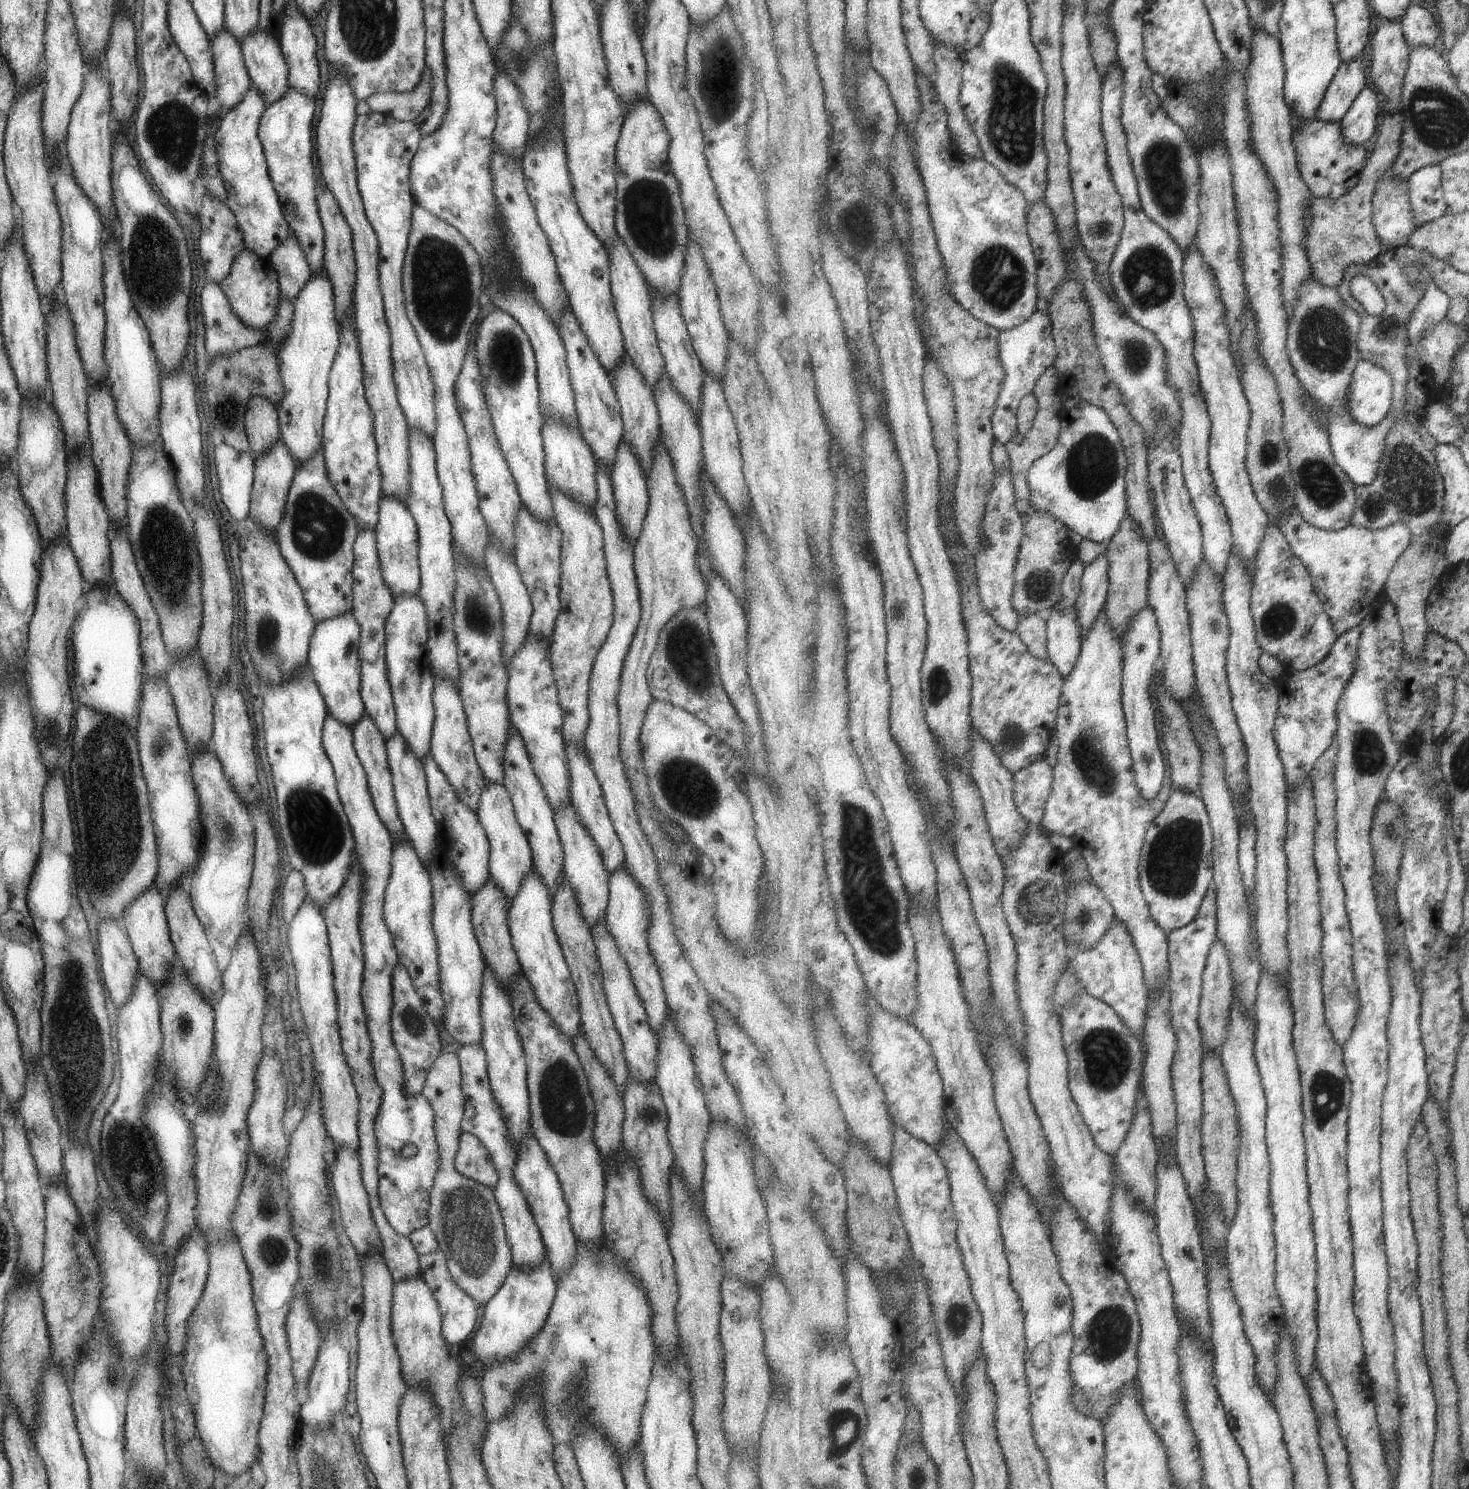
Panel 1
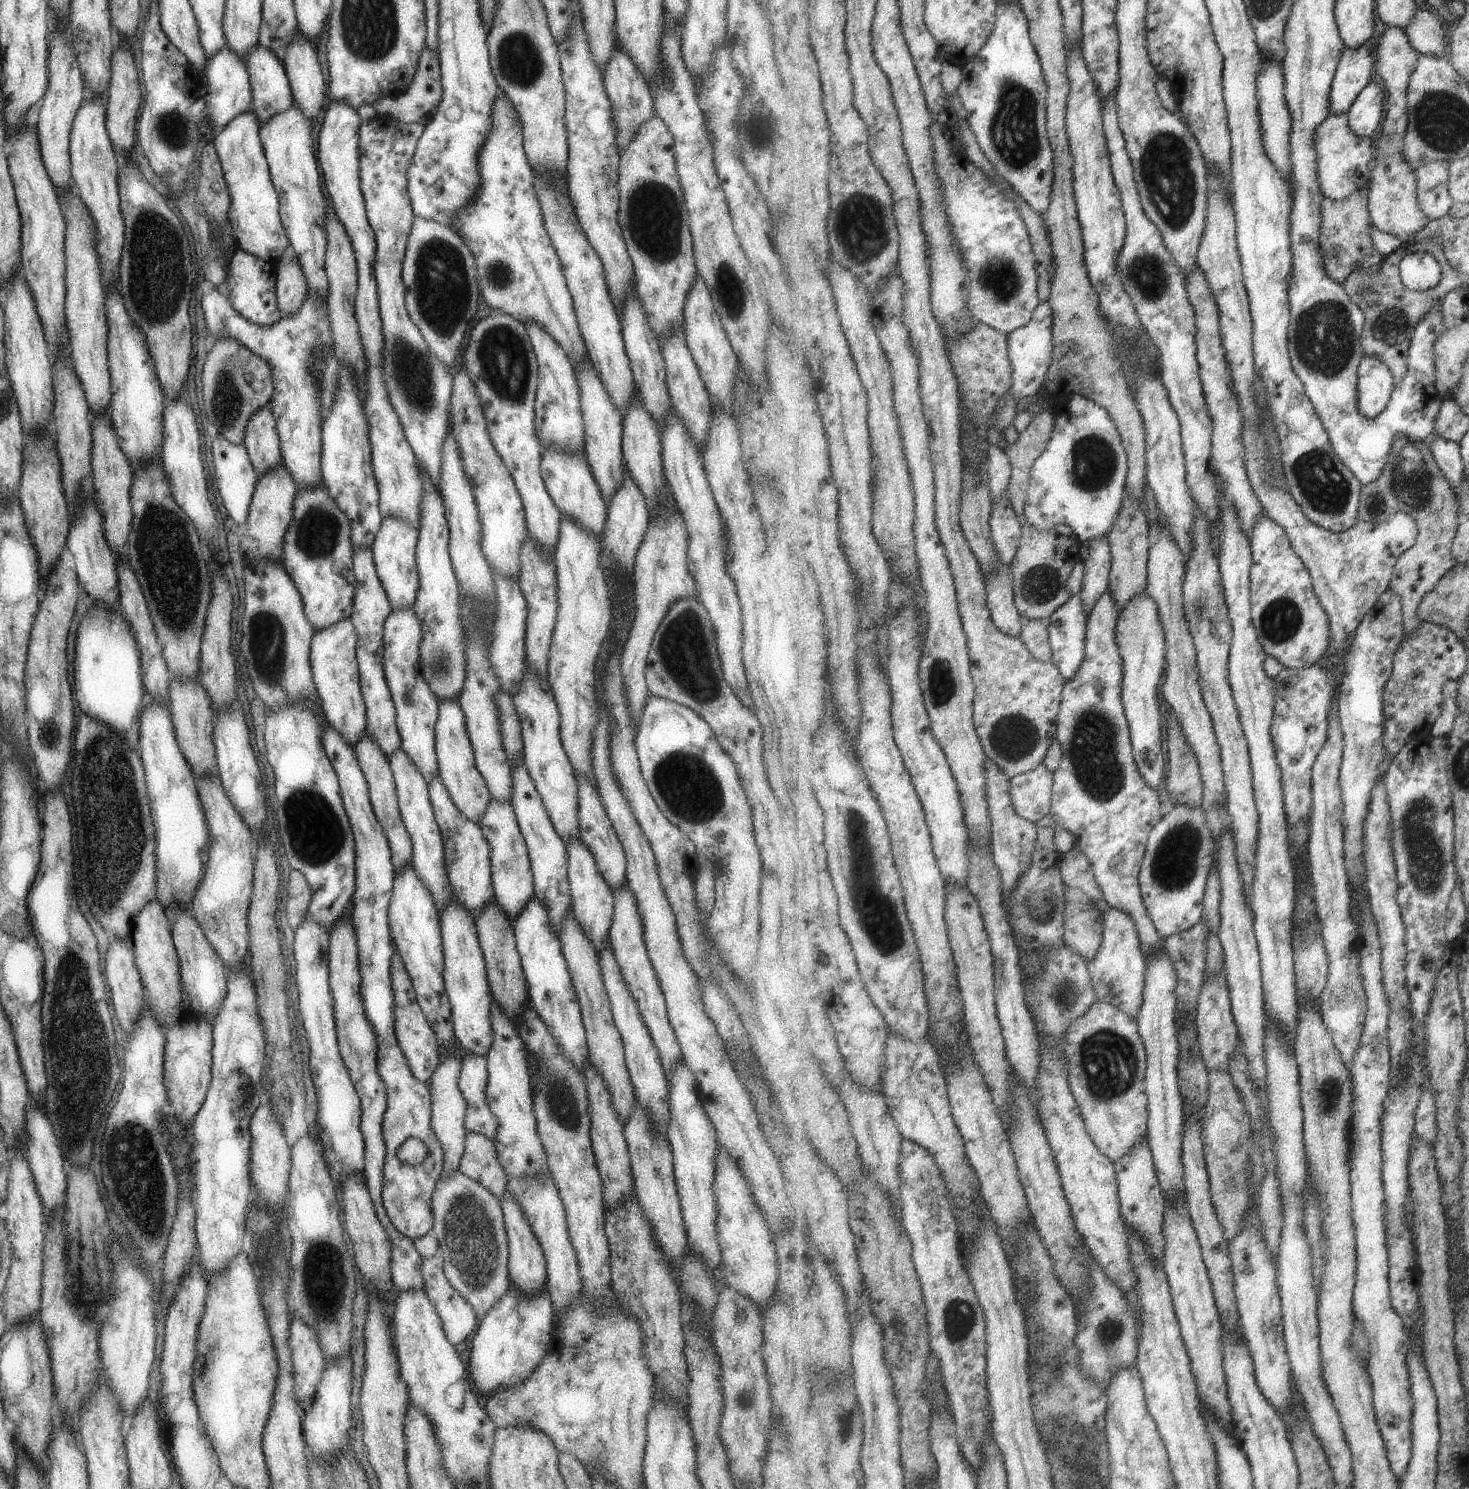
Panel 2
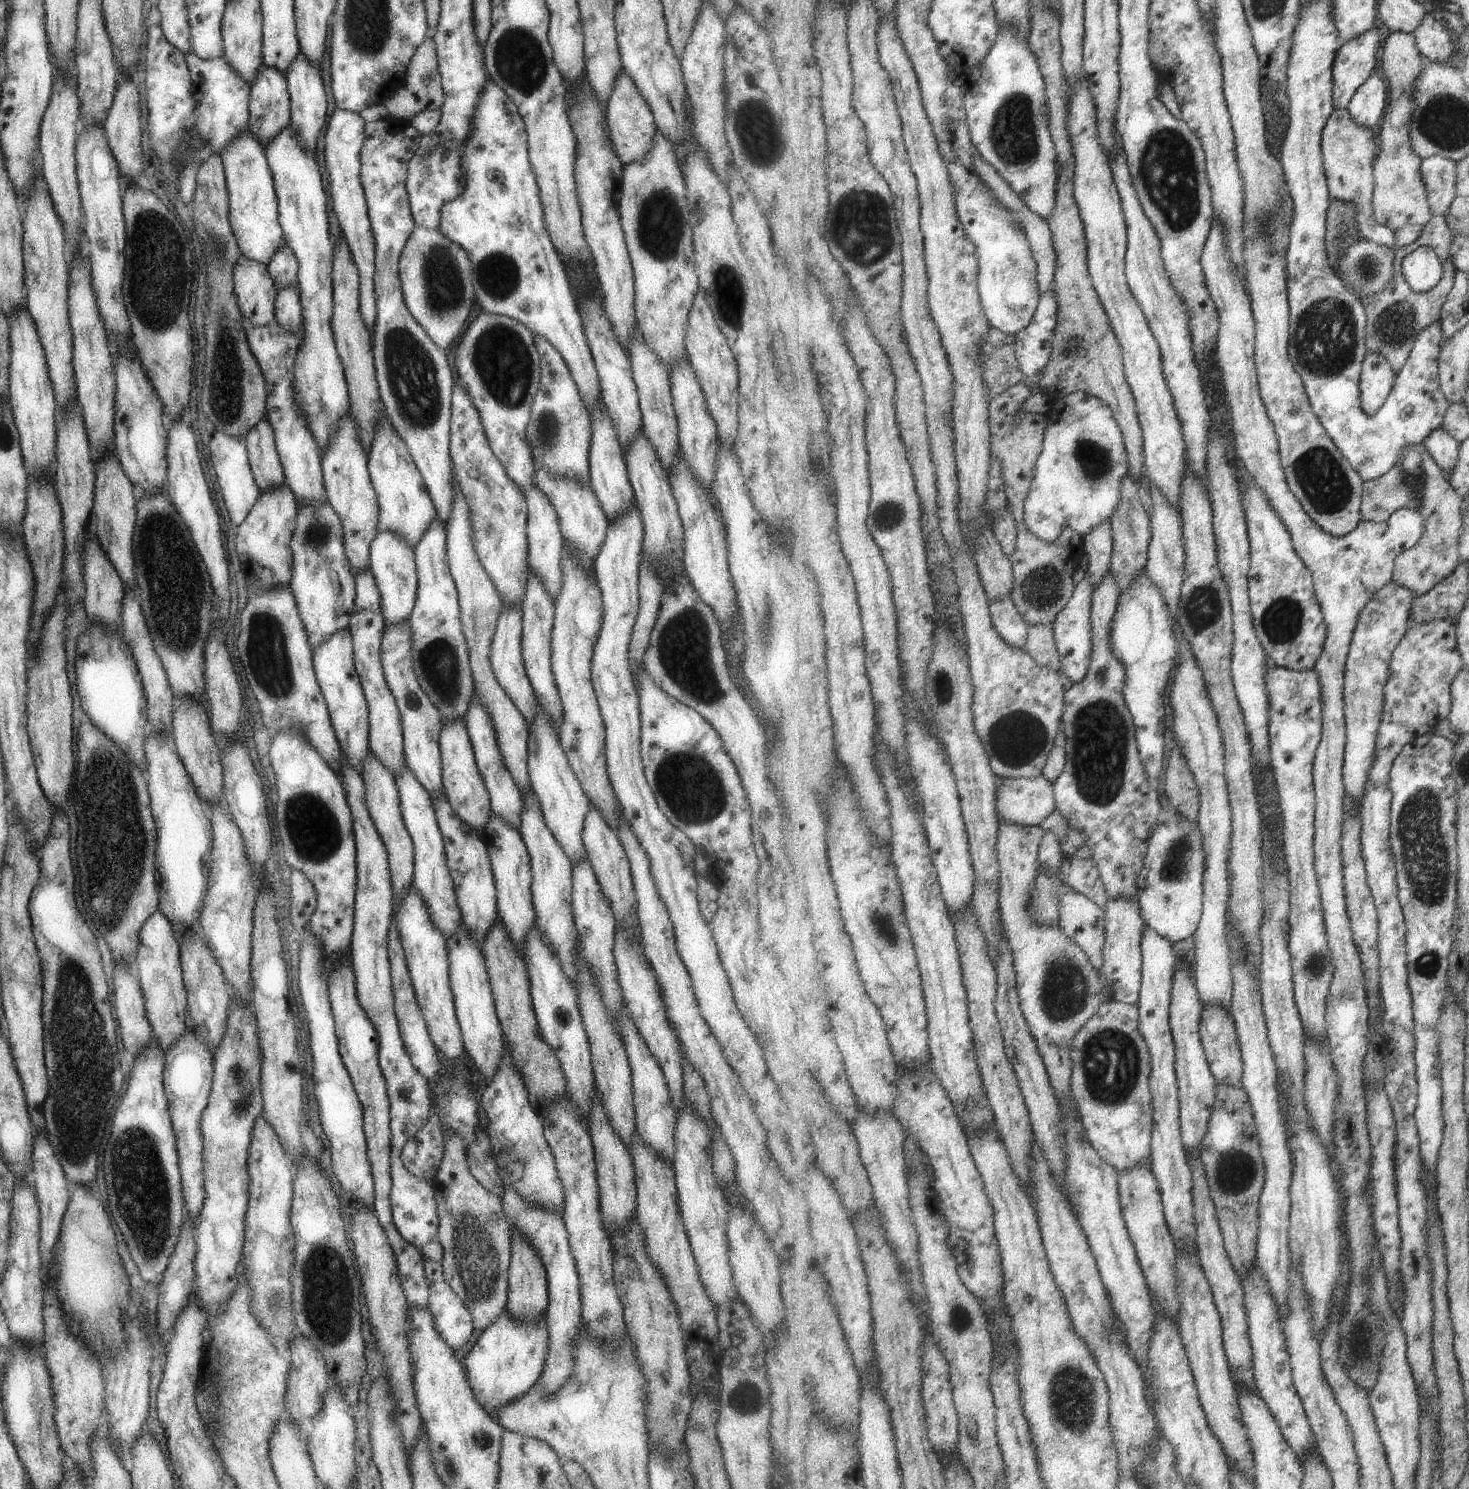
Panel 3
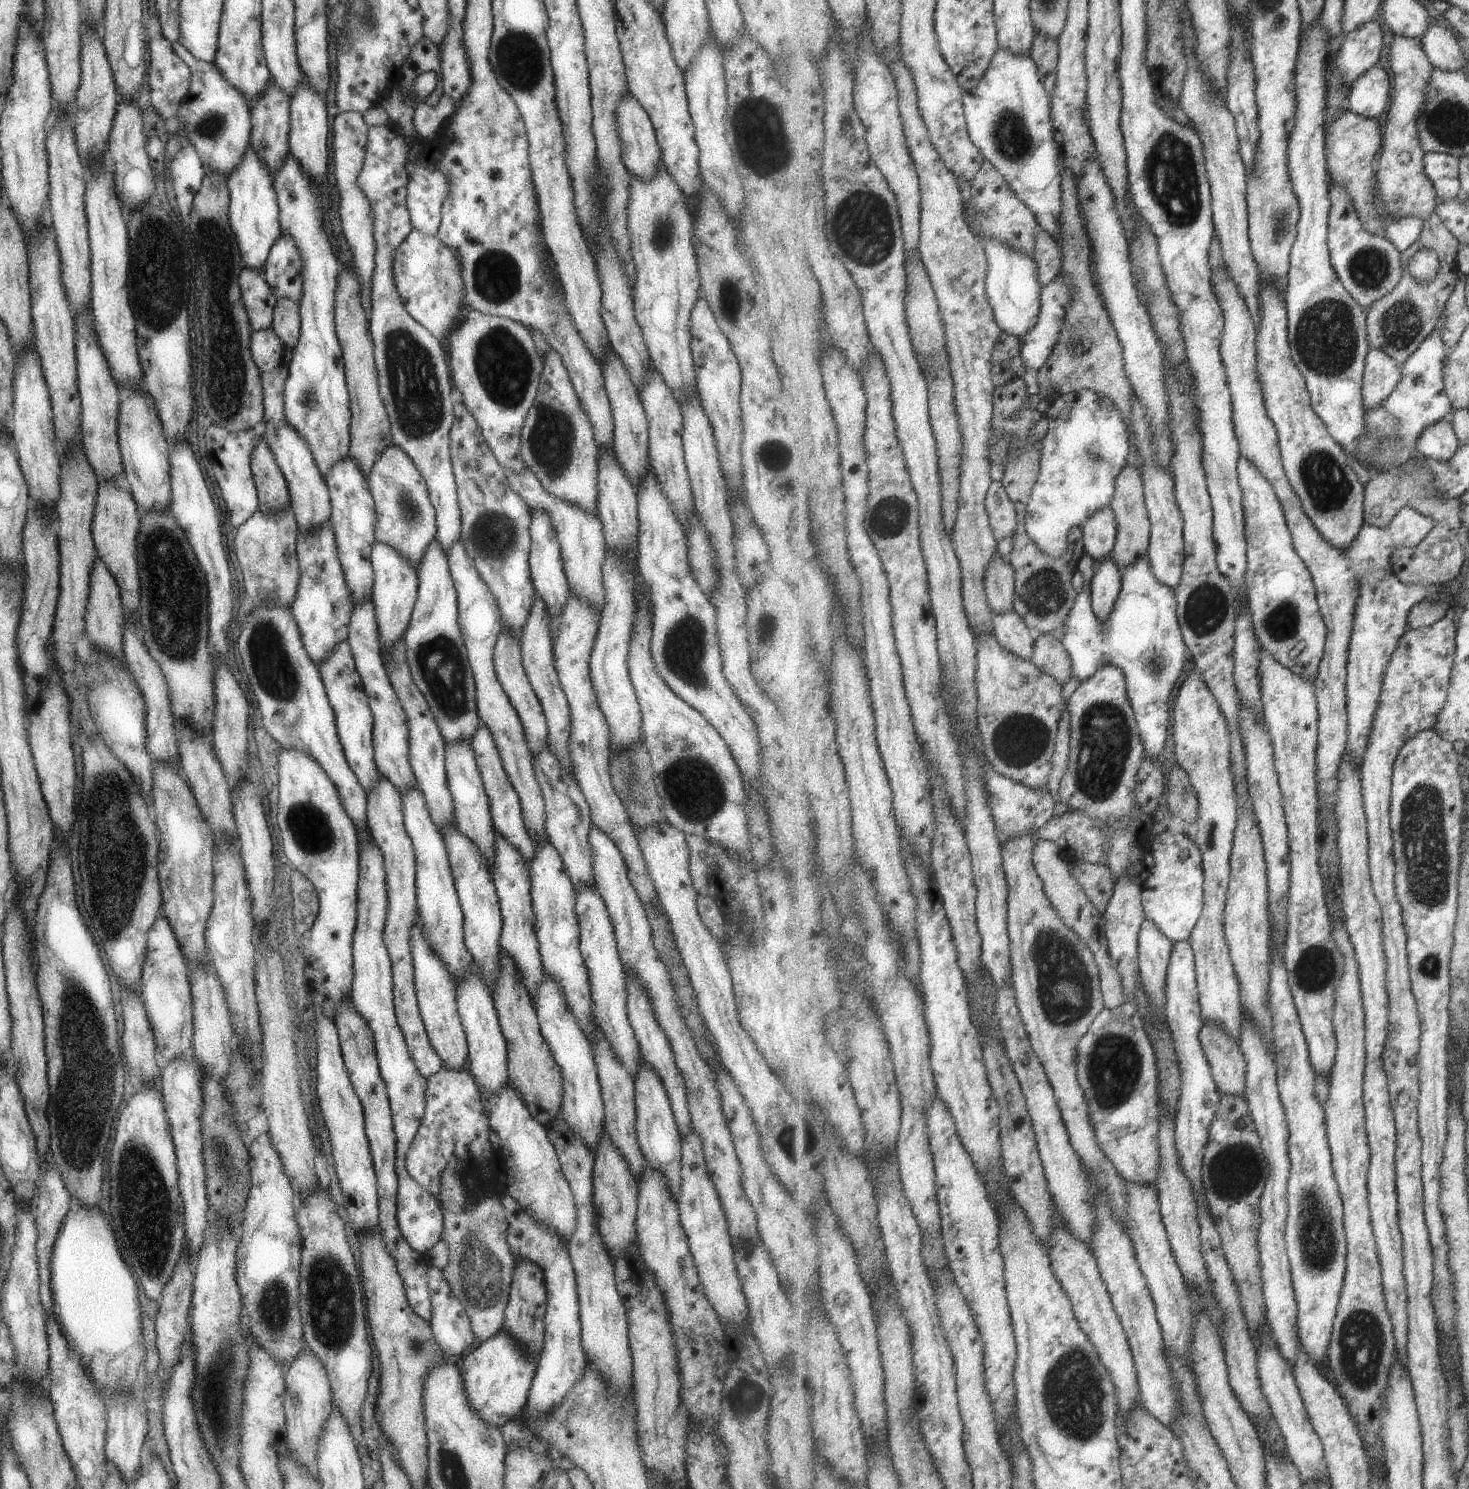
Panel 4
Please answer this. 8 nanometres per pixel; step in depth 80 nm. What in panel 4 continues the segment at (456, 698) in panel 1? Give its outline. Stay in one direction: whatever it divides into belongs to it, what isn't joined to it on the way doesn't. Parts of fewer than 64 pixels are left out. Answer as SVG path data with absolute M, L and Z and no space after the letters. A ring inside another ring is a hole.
M469 741L445 743L444 767L448 789L452 796L456 828L478 848L478 851L489 864L486 867L491 872L492 859L494 858L494 828L489 810L489 801L485 794Z

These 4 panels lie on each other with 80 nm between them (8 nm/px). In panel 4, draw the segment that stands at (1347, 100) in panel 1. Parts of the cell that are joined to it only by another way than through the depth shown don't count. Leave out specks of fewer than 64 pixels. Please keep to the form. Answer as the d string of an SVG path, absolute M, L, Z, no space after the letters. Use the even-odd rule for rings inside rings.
M1377 21L1365 23L1345 36L1340 52L1335 58L1335 66L1337 66L1342 79L1350 86L1350 92L1352 84L1356 83L1358 78L1367 72L1367 69L1372 69L1378 64L1379 58L1381 58L1381 48L1383 48L1383 28Z

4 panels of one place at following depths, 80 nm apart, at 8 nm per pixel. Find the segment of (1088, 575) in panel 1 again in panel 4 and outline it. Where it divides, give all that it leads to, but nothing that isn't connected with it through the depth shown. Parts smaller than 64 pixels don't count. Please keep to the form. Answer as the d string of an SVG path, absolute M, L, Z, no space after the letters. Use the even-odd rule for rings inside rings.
M1111 507L1098 510L1082 529L1087 554L1097 561L1111 558L1118 535L1115 511Z

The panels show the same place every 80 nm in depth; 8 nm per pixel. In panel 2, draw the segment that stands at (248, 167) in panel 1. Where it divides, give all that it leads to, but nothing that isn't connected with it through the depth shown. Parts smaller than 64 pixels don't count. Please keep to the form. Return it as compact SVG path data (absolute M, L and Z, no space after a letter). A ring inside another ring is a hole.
M249 108L233 117L225 128L208 137L215 147L217 158L230 193L227 218L236 248L251 256L274 263L289 242L278 215L278 196L272 185L268 164L258 137L259 122Z

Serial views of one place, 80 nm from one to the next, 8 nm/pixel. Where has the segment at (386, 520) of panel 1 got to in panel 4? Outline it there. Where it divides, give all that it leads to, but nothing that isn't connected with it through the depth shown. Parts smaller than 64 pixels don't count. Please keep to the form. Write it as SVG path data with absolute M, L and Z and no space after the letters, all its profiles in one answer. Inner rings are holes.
M374 542L369 553L374 574L370 600L375 609L378 632L378 647L381 651L402 640L404 630L410 621L410 614L416 599L418 580L416 570L386 544Z

